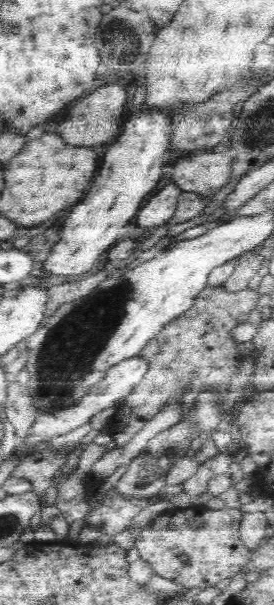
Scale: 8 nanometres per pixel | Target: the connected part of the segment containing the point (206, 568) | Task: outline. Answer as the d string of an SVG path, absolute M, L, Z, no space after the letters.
M196 506L166 511L140 531L135 537L135 545L140 557L152 564L156 574L181 589L204 589L233 578L251 560L254 551L242 543L238 529L243 515L238 509L228 507L221 511Z

